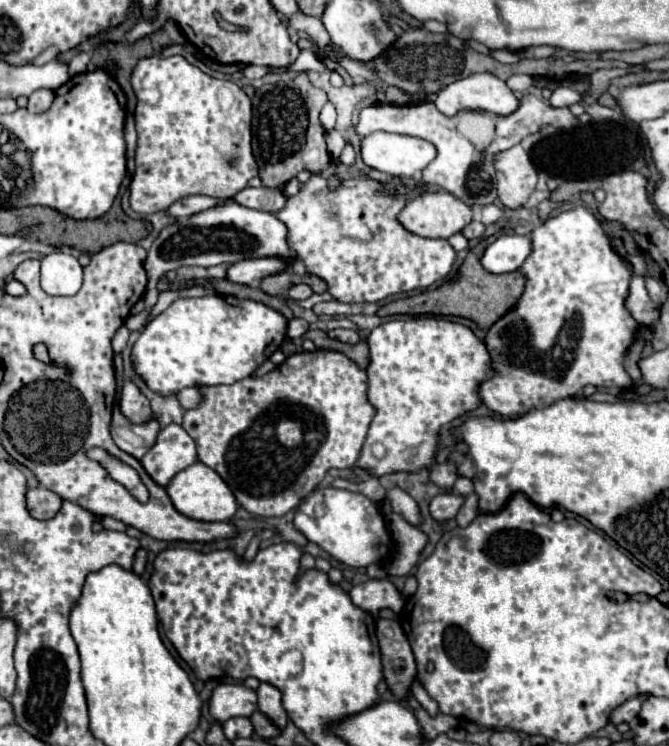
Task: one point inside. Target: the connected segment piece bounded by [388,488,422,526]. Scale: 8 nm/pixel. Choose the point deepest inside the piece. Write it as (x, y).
(402, 503)

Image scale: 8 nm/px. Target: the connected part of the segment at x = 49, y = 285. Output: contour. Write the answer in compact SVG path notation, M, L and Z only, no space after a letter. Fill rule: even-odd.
M56 252L42 258L40 284L48 294L72 296L82 288L82 266L70 254Z

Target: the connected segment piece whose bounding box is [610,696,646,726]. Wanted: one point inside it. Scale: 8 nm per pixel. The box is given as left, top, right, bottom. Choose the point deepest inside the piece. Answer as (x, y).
(625, 713)

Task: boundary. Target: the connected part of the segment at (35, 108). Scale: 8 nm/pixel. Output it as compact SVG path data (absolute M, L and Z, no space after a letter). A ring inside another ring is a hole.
M36 90L28 98L28 110L32 114L42 114L52 106L52 102L54 102L54 92L52 90Z

